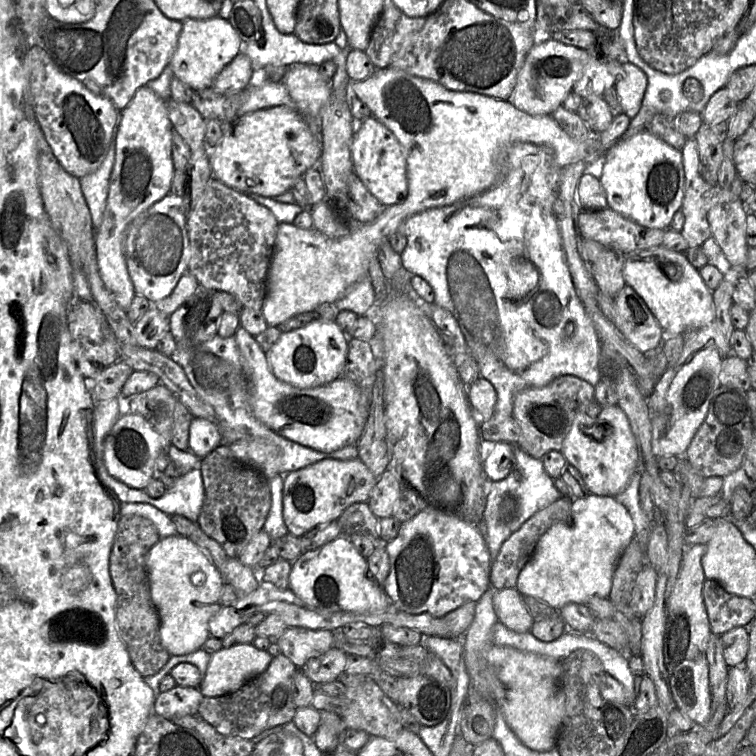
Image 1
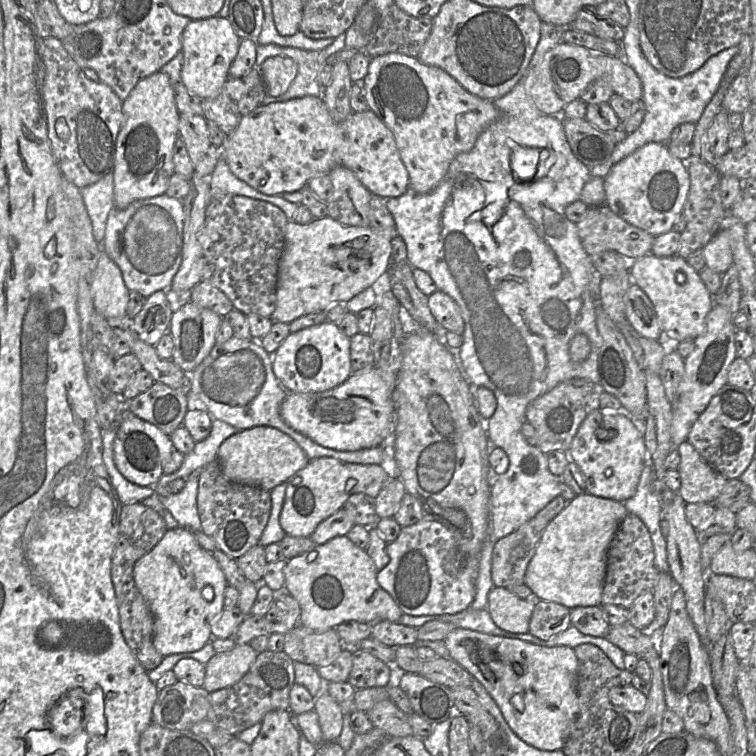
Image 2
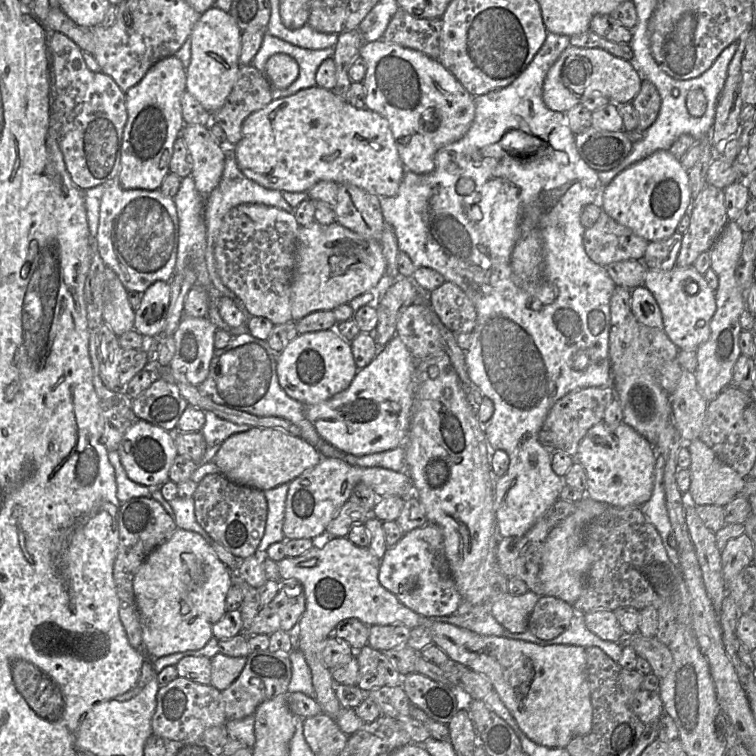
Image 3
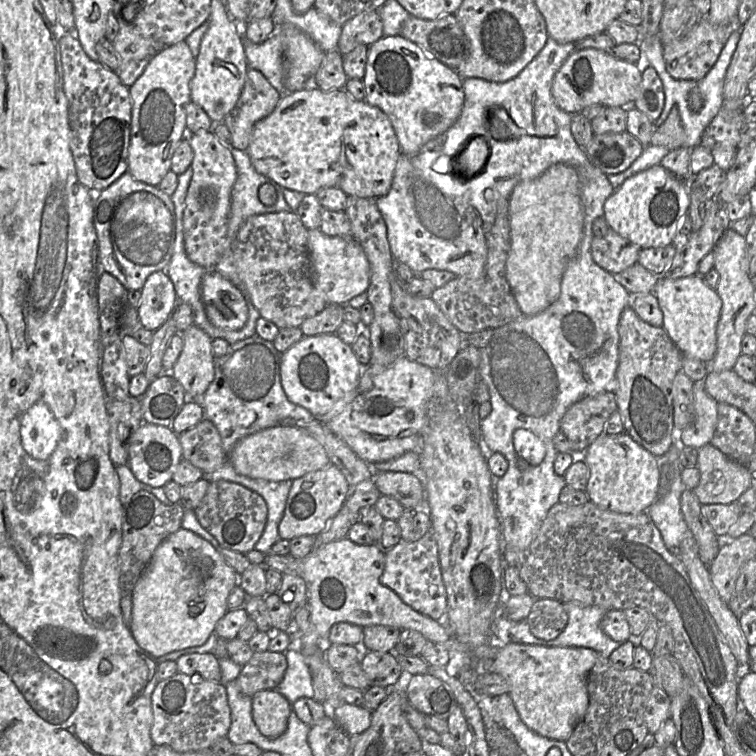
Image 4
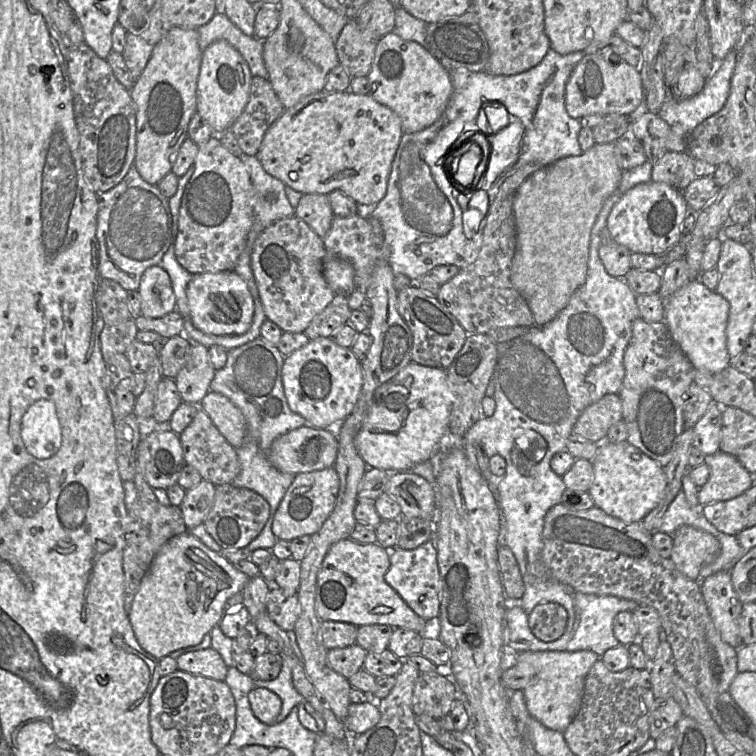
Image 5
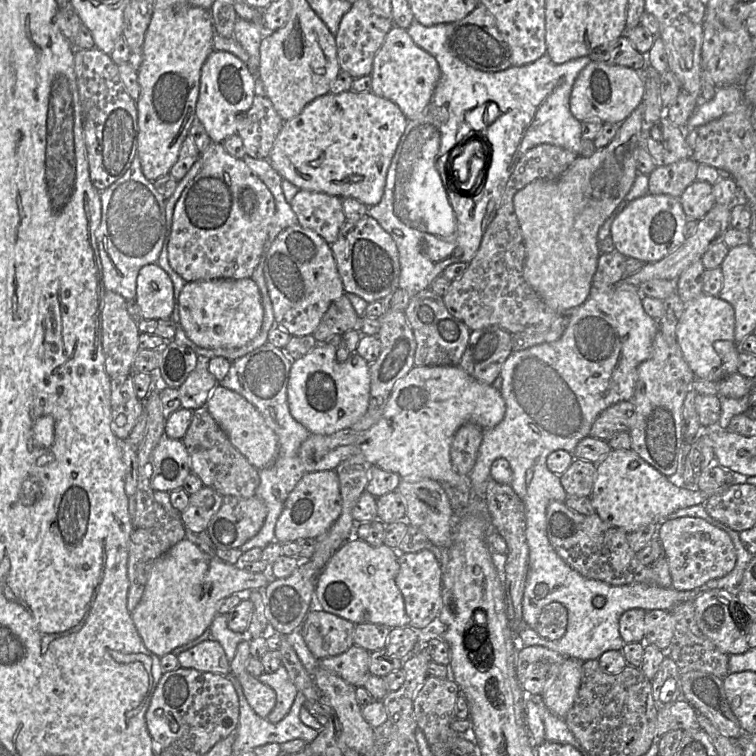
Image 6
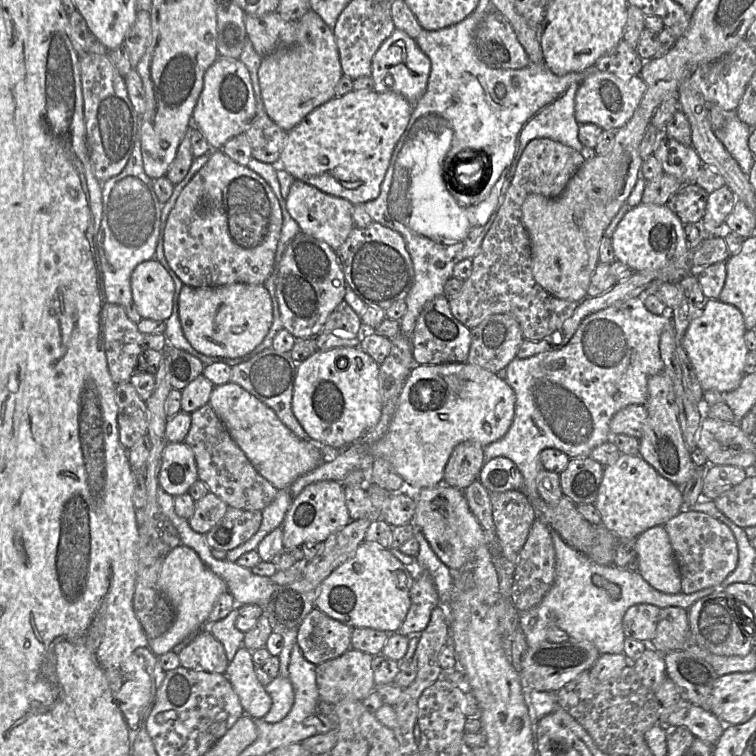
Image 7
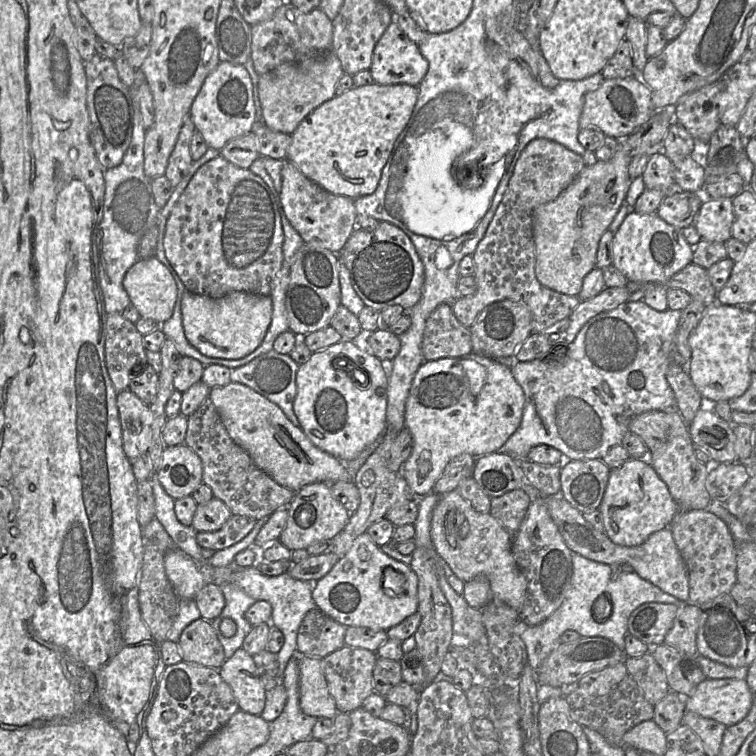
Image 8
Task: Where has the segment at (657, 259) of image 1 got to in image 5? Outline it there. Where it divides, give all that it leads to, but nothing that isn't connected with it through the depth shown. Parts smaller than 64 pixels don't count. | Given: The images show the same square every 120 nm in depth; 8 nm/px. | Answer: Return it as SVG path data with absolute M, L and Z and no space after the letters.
M698 278L676 291L668 301L663 301L663 307L664 322L672 339L695 369L714 375L732 365L726 345L730 305L725 298L708 289Z

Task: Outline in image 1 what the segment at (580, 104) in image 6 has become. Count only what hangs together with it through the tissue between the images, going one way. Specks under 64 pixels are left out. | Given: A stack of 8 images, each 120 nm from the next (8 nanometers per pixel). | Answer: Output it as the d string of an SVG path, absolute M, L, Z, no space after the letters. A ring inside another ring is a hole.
M552 39L534 44L518 73L516 85L508 98L508 102L533 116L551 116L558 107L563 105L567 95L573 91L574 85L581 77L588 60L587 50ZM630 62L622 63L621 69L622 76L615 87L622 112L632 120L641 108L647 89L647 76L639 67Z

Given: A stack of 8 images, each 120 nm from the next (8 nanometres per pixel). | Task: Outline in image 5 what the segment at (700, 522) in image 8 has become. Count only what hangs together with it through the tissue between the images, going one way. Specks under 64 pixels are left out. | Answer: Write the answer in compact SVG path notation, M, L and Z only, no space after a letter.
M681 526L672 536L672 540L669 558L684 576L697 582L701 581L701 569L714 562L721 552L718 539L692 526Z

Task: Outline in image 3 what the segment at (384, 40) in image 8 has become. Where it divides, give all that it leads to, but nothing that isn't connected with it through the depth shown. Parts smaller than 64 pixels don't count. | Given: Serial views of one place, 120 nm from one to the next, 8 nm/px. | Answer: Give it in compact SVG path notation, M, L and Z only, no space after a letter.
M376 40L364 43L358 56L366 62L366 108L388 121L406 170L431 173L437 151L470 129L475 117L474 96L437 59L420 51Z

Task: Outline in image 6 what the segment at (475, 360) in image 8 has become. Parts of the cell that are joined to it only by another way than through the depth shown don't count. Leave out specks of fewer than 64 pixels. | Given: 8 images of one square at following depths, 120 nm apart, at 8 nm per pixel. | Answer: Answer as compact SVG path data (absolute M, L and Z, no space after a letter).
M415 365L408 372L406 376L401 378L395 384L392 390L392 393L389 397L389 400L386 404L383 415L375 425L373 425L368 430L360 431L360 432L357 432L352 428L347 428L330 435L310 433L308 438L300 446L299 457L306 472L318 472L318 471L325 471L325 470L335 470L340 463L342 463L349 457L354 455L363 455L373 466L377 466L383 470L396 473L401 477L402 480L416 482L423 479L430 479L430 480L437 481L439 483L446 483L458 490L469 490L470 488L469 480L466 477L457 474L452 467L451 458L450 458L450 449L451 449L451 443L452 443L453 437L456 431L463 424L466 424L466 423L475 424L479 426L482 430L492 429L502 421L505 415L505 411L506 411L505 402L499 390L494 388L492 385L487 385L474 379L469 374L467 374L463 369L461 369L458 365L457 366L416 366Z

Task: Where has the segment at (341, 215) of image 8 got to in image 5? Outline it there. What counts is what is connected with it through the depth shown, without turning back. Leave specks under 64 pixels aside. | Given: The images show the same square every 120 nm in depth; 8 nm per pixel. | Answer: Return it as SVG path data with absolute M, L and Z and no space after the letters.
M307 193L302 195L295 215L304 220L322 239L328 234L335 214L327 194Z

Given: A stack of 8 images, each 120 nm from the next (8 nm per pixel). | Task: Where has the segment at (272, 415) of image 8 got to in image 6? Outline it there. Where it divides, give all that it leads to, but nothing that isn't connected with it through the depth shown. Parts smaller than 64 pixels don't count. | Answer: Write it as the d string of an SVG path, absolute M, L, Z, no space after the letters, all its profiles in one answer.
M218 384L208 398L205 407L231 443L258 470L270 467L279 454L276 433L268 426L260 411L239 393Z

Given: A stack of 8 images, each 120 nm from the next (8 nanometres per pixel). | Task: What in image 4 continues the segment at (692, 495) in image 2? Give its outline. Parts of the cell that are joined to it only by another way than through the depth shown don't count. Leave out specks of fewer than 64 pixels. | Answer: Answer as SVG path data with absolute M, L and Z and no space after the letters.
M711 444L697 450L700 481L692 491L701 504L736 502L751 487L747 465L730 459Z

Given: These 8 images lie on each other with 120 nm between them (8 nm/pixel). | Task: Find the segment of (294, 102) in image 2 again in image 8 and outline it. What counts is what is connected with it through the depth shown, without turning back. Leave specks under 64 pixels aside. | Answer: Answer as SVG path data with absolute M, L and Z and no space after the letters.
M373 83L353 87L324 102L291 134L286 160L326 191L356 199L372 194L394 143L411 118L418 87Z

